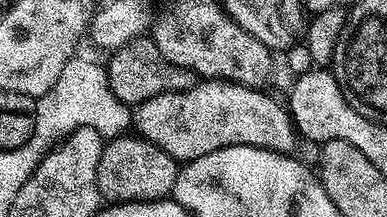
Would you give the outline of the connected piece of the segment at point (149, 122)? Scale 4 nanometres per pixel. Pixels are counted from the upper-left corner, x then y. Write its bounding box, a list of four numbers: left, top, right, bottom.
[133,80,297,161]

